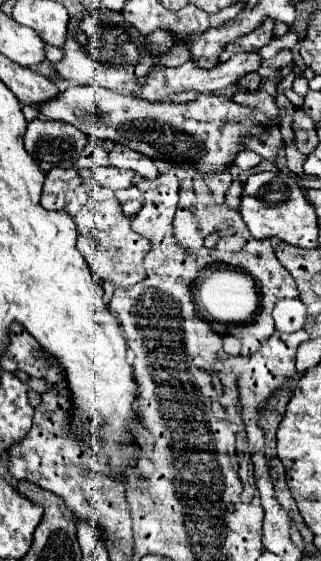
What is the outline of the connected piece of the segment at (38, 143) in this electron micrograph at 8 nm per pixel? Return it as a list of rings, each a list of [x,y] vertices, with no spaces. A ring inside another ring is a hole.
[[[33,120],[25,132],[25,150],[43,172],[51,168],[75,166],[79,154],[89,144],[87,136],[75,126],[53,120]]]

